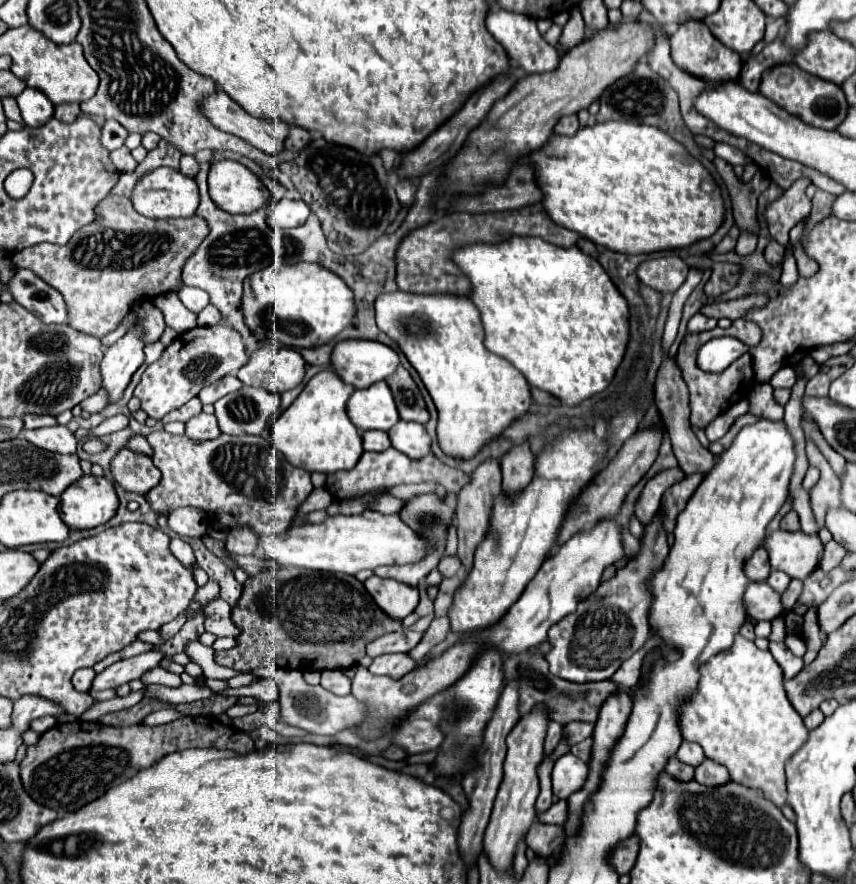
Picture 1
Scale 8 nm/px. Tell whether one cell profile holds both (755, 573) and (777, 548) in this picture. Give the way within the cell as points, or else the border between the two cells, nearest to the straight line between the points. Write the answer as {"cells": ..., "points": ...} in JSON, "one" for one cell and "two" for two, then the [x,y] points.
{"cells":"two","points":[[762,545],[768,551],[769,561],[773,570]]}

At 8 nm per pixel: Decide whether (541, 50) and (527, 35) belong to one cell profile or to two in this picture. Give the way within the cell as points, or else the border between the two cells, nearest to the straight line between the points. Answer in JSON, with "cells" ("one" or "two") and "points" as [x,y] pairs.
{"cells":"one","points":[[537,40]]}

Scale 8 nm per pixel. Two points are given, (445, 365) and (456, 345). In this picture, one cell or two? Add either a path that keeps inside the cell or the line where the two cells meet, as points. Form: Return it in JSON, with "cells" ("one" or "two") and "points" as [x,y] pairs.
{"cells":"one","points":[[448,367]]}

